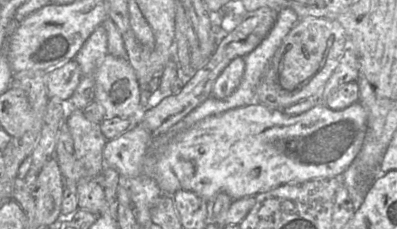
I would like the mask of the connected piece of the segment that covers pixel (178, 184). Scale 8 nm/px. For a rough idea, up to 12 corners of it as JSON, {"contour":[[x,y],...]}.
{"contour":[[360,102],[297,116],[260,103],[168,143],[141,125],[105,166],[208,203],[339,177],[367,130]]}

